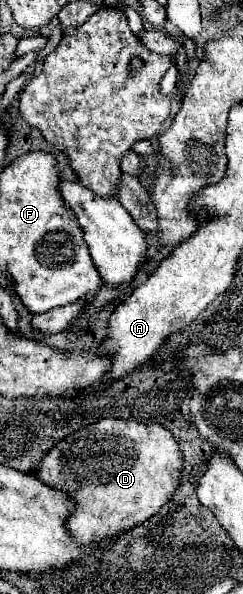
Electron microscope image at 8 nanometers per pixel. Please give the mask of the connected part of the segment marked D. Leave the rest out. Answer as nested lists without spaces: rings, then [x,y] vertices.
[[[109,417],[93,422],[93,428],[79,428],[59,440],[41,458],[33,474],[45,486],[65,492],[75,502],[75,510],[67,518],[67,532],[71,534],[71,538],[79,546],[97,546],[105,538],[115,538],[145,522],[149,516],[157,514],[179,486],[181,464],[183,456],[179,444],[161,424],[143,424],[135,420]]]

